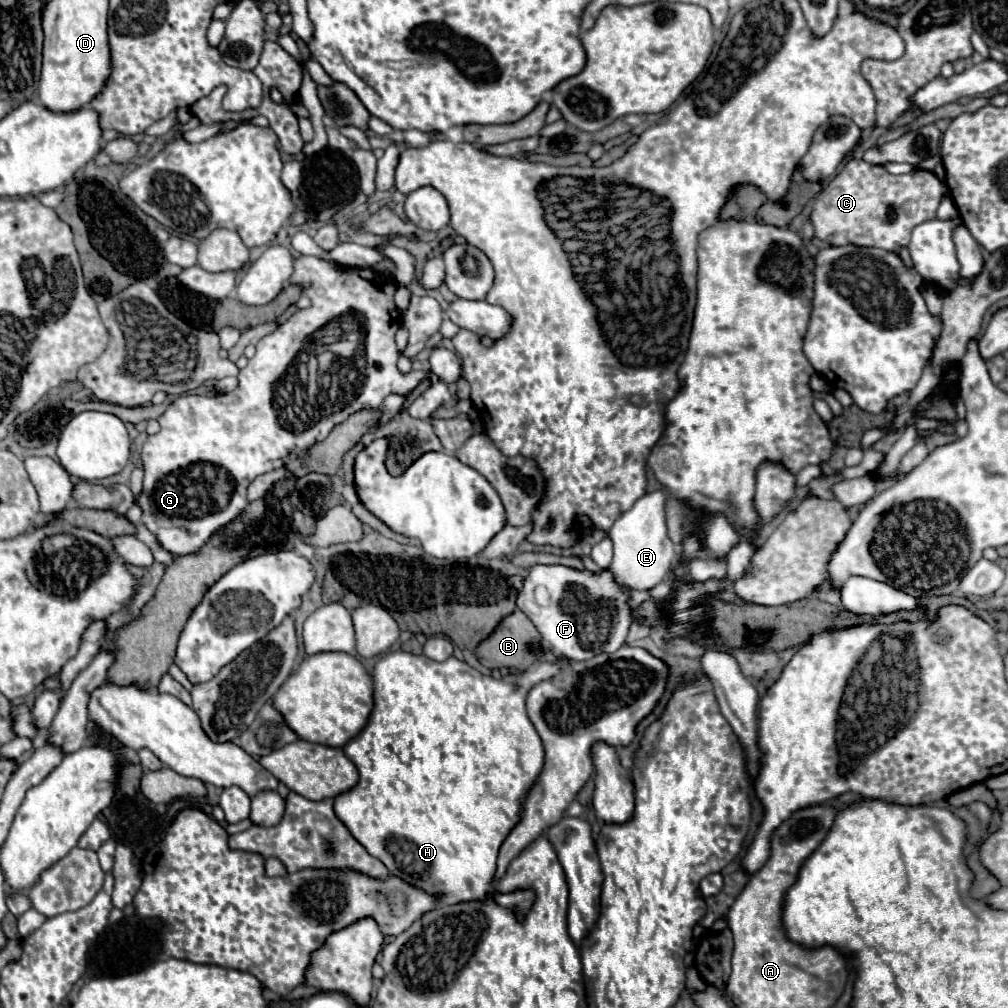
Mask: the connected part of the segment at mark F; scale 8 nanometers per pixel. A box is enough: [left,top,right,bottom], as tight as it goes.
[517,564,633,660]

